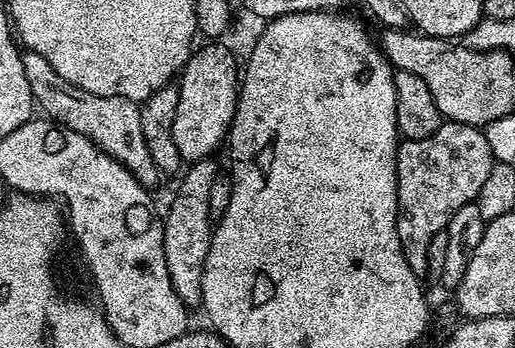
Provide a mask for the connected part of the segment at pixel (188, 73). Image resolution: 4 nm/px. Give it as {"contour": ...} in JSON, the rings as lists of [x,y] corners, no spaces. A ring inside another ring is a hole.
{"contour":[[[205,42],[201,49],[194,51],[184,68],[179,73],[181,85],[176,89],[179,94],[179,106],[175,110],[175,126],[173,141],[179,150],[182,161],[207,160],[214,155],[217,147],[226,143],[229,128],[233,125],[237,109],[237,94],[239,91],[239,60],[233,57],[229,48],[224,48],[221,42]]]}

